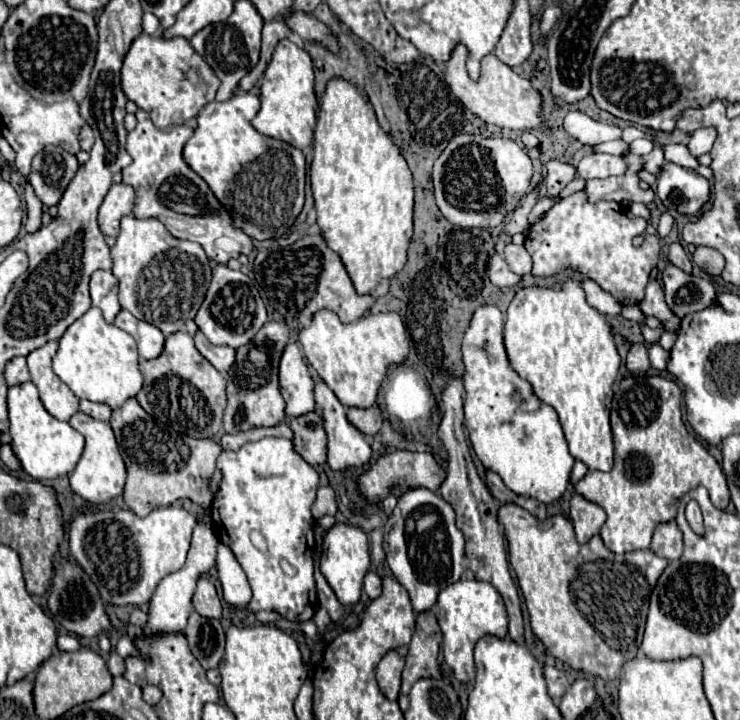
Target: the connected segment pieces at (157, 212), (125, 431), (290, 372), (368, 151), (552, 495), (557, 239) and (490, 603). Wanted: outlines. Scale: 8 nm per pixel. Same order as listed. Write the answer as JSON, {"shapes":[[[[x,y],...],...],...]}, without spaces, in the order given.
{"shapes":[[[[139,109],[135,115],[137,115],[137,127],[127,135],[127,153],[133,157],[133,163],[123,169],[123,183],[135,189],[135,209],[133,209],[135,217],[137,219],[151,219],[151,217],[159,219],[173,237],[199,243],[205,249],[207,257],[213,259],[215,263],[227,263],[229,259],[239,257],[243,251],[251,253],[253,241],[243,231],[231,227],[229,213],[219,205],[219,201],[215,199],[207,183],[197,173],[193,173],[183,161],[181,151],[183,151],[185,141],[193,135],[193,129],[189,125],[171,125],[165,129],[157,129],[145,111]]],[[[129,399],[115,409],[109,423],[115,431],[117,445],[127,467],[123,501],[131,511],[135,511],[139,517],[145,517],[151,513],[151,509],[155,509],[155,505],[167,507],[179,499],[189,499],[199,507],[211,505],[211,477],[215,473],[215,461],[223,451],[219,443],[189,435],[171,435],[171,439],[165,441],[165,431],[149,413],[143,411],[137,399]]],[[[295,341],[287,343],[279,361],[279,389],[287,403],[285,415],[299,417],[315,409],[311,371]]],[[[331,79],[327,83],[327,91],[321,99],[321,107],[319,107],[319,115],[317,115],[317,127],[315,127],[315,139],[313,139],[313,149],[315,149],[315,155],[313,155],[313,161],[311,161],[311,171],[309,171],[309,177],[311,177],[311,189],[313,189],[313,199],[315,199],[315,209],[317,209],[317,225],[321,227],[321,235],[327,243],[329,249],[333,249],[335,253],[339,253],[345,269],[347,269],[347,275],[355,287],[355,291],[359,295],[369,295],[375,291],[375,287],[383,281],[383,279],[393,279],[407,263],[407,249],[409,249],[409,243],[411,243],[411,237],[413,237],[413,177],[411,177],[411,171],[405,163],[405,159],[401,157],[399,153],[399,147],[393,143],[393,139],[389,135],[385,135],[385,131],[381,129],[379,121],[375,119],[375,115],[371,113],[367,101],[363,99],[363,95],[359,93],[359,89],[355,85],[351,85],[349,81],[345,79]]],[[[483,305],[475,311],[469,329],[463,337],[463,363],[465,363],[465,427],[469,429],[471,445],[487,471],[497,473],[503,483],[517,495],[533,497],[545,505],[561,499],[569,485],[569,473],[575,459],[567,449],[559,417],[553,407],[541,403],[533,393],[531,385],[523,381],[509,365],[503,347],[503,315],[493,305]]],[[[573,193],[555,203],[537,223],[531,225],[525,237],[525,249],[533,257],[535,277],[553,277],[567,269],[593,279],[603,291],[617,297],[621,305],[637,305],[643,301],[649,273],[657,263],[659,237],[645,235],[641,247],[633,247],[631,239],[645,231],[647,221],[635,217],[615,201],[589,203],[585,193]]],[[[457,581],[443,589],[439,593],[439,599],[435,603],[437,609],[437,621],[443,633],[443,657],[453,675],[469,683],[475,679],[475,663],[473,663],[473,649],[479,641],[479,637],[485,637],[487,633],[495,633],[495,637],[507,637],[507,625],[509,617],[503,605],[503,599],[499,597],[497,589],[491,583],[485,581]]]]}

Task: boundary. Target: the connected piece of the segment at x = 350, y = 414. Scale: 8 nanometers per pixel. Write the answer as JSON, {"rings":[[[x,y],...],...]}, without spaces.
{"rings":[[[349,407],[347,409],[347,419],[351,421],[351,425],[355,425],[363,435],[369,435],[373,437],[379,429],[381,429],[381,423],[383,423],[383,417],[375,407],[369,407],[369,409],[357,409],[357,407]]]}

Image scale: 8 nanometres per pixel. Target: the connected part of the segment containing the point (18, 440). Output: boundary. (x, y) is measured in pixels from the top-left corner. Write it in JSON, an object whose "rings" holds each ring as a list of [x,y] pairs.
{"rings":[[[31,381],[9,387],[7,403],[9,403],[9,421],[11,421],[11,437],[13,437],[11,447],[23,471],[37,481],[55,479],[71,473],[83,453],[83,445],[85,445],[83,435],[77,433],[67,421],[59,421],[47,413],[47,409],[39,399],[37,387]]]}

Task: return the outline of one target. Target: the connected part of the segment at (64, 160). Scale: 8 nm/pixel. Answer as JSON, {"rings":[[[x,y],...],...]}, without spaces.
{"rings":[[[45,147],[33,159],[33,169],[29,173],[29,183],[35,189],[35,195],[43,205],[57,205],[73,179],[79,163],[77,157],[67,153],[63,147]]]}

